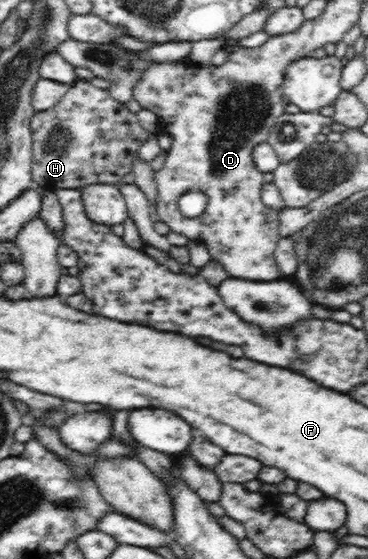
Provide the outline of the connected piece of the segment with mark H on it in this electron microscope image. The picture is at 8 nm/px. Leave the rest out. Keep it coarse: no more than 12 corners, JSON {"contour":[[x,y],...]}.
{"contour":[[79,79],[34,113],[32,178],[118,185],[154,136]]}

